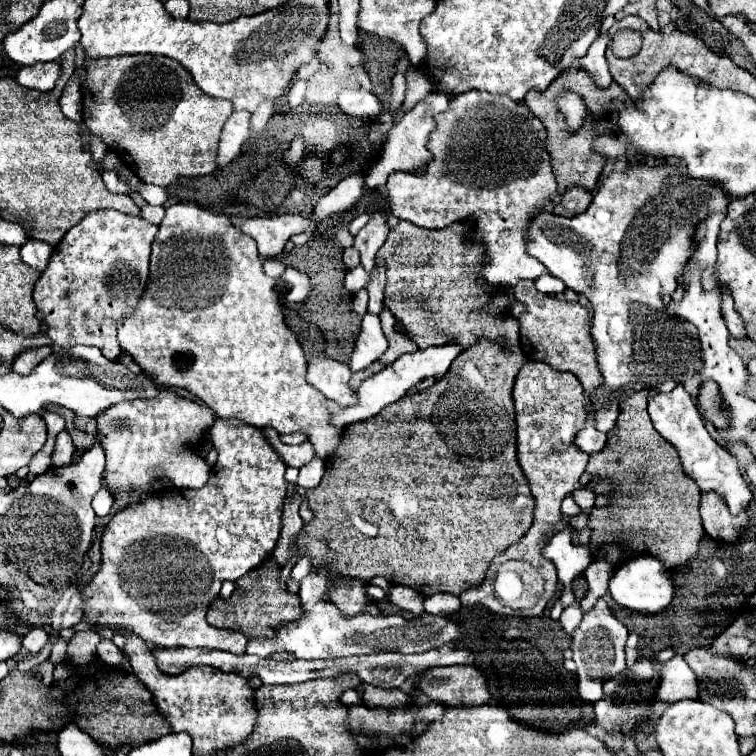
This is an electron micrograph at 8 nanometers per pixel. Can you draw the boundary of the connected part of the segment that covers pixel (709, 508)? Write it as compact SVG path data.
M707 492L701 494L701 520L711 538L735 542L739 530L747 524L747 514L741 512L739 516L731 516L727 504L715 492Z

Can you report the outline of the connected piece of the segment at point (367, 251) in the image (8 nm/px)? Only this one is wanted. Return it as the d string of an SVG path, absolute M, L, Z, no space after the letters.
M375 212L371 216L371 220L363 226L363 230L359 230L359 234L355 236L355 248L361 254L361 266L367 272L371 272L377 250L383 246L383 242L387 240L387 234L391 230L387 218L389 218L387 212Z

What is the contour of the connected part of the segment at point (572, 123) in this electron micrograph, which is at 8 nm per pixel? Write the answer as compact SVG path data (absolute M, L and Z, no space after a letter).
M563 92L557 98L557 108L559 108L559 112L565 114L569 134L577 132L589 114L589 110L585 108L585 100L581 100L581 96L577 96L575 92Z

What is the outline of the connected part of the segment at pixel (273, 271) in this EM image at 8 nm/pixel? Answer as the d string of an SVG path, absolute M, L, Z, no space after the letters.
M265 260L265 274L271 278L279 278L281 272L285 272L285 264L279 260Z

